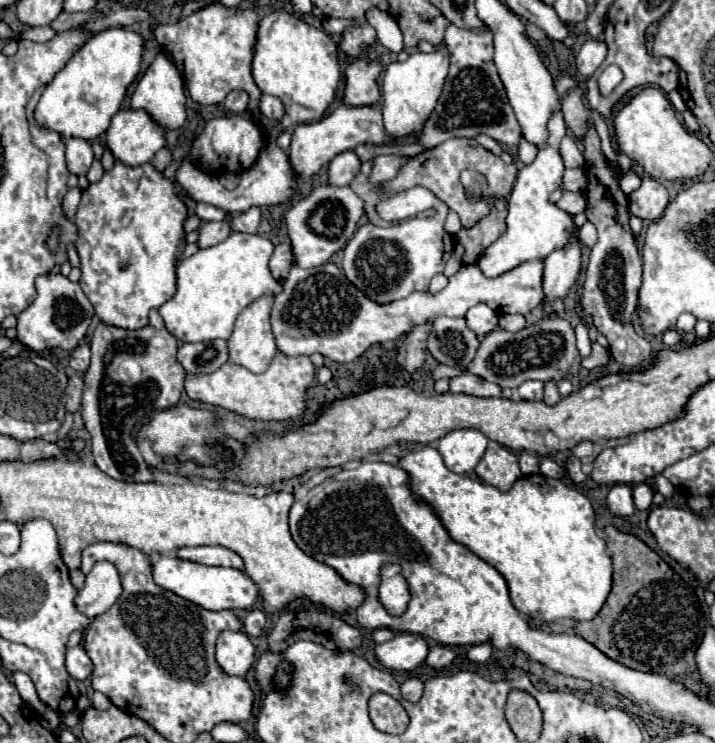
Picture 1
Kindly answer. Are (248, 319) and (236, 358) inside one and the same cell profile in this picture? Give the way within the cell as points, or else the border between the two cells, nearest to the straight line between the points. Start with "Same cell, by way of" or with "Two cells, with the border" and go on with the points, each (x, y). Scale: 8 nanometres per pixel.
Same cell, by way of (233, 354)

